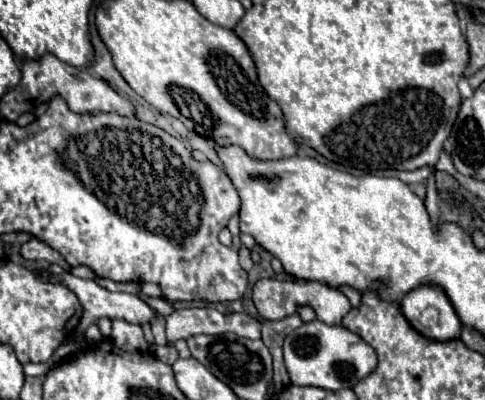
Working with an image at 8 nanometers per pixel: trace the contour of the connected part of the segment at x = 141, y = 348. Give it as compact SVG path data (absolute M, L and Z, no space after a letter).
M112 320L110 340L126 352L148 352L150 350L142 328L136 324L128 324L124 320Z

